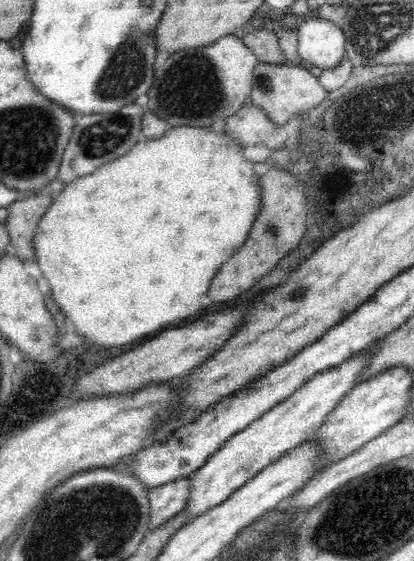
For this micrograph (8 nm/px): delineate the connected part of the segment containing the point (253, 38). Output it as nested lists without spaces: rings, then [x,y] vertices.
[[[255,28],[250,32],[244,33],[241,36],[241,40],[248,45],[249,50],[256,56],[259,63],[272,65],[286,64],[275,33]]]

